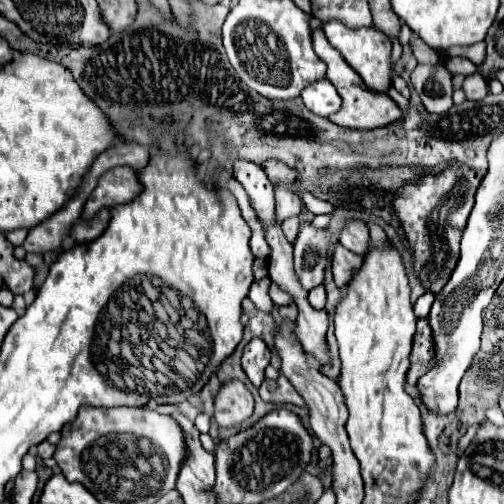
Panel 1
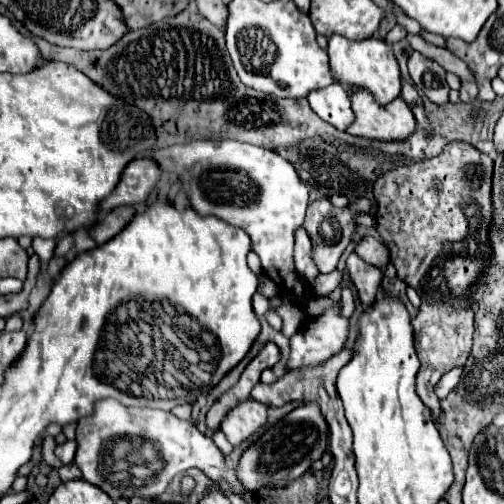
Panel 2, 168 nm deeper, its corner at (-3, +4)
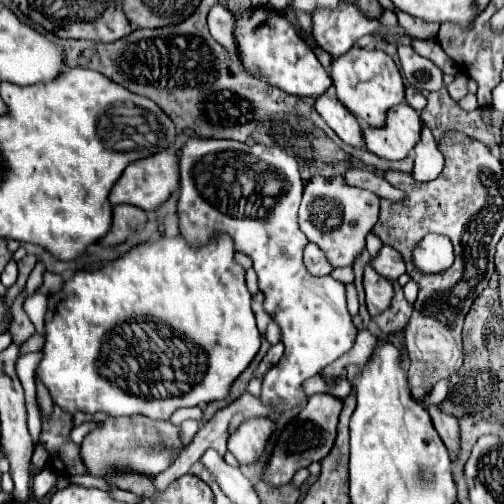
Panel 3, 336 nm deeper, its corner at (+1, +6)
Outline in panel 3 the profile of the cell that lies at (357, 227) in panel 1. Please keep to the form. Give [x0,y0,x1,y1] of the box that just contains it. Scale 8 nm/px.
[370,245,404,281]

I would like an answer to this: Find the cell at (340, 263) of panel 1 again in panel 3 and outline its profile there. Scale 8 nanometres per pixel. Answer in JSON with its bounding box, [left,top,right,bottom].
[364,265,394,317]

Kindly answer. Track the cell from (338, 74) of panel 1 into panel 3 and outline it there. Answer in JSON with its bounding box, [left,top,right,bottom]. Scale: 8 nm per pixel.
[362,103,420,161]

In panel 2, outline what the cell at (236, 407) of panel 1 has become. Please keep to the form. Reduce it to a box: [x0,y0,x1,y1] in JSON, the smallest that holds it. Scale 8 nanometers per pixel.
[220,399,268,445]

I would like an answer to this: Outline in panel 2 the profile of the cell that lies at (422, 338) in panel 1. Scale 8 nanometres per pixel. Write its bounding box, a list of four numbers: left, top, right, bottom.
[374,141,494,419]

